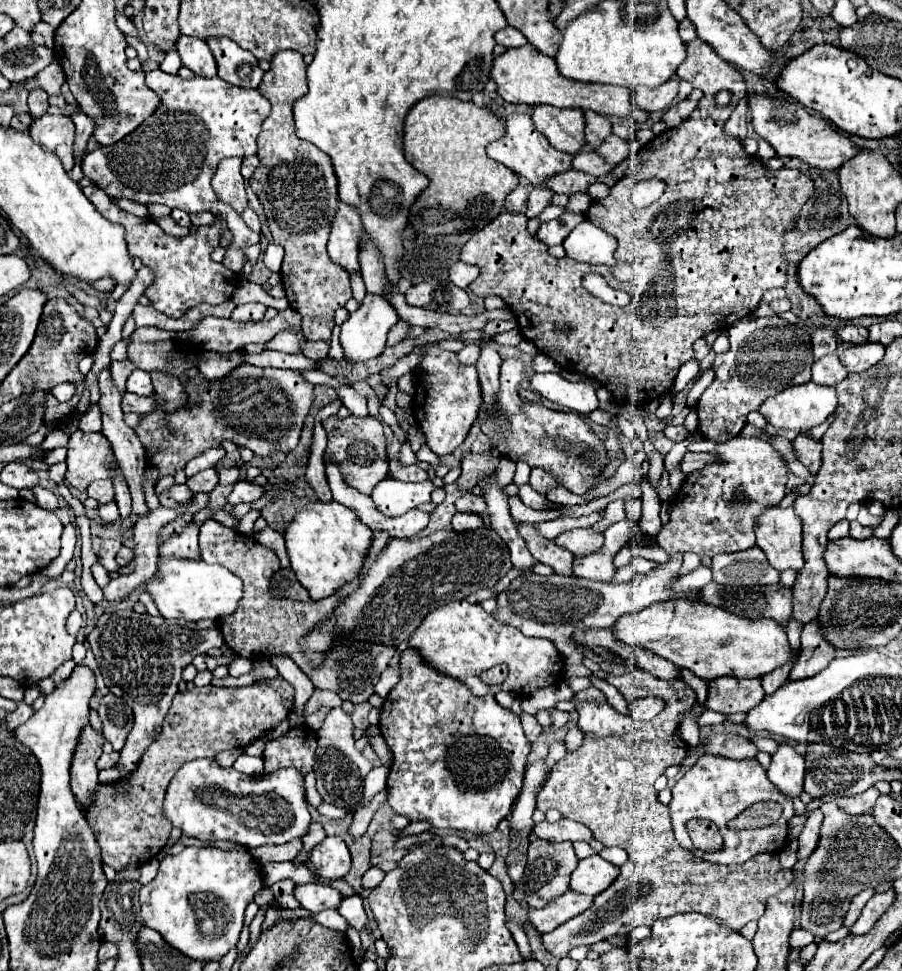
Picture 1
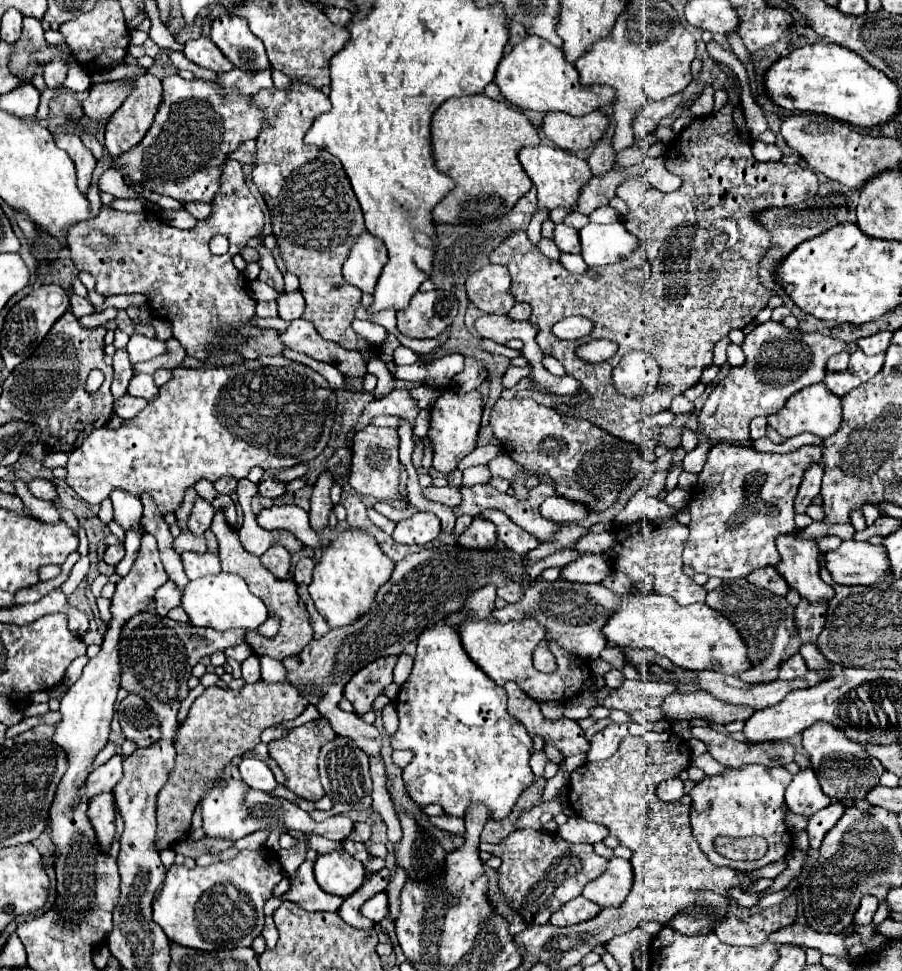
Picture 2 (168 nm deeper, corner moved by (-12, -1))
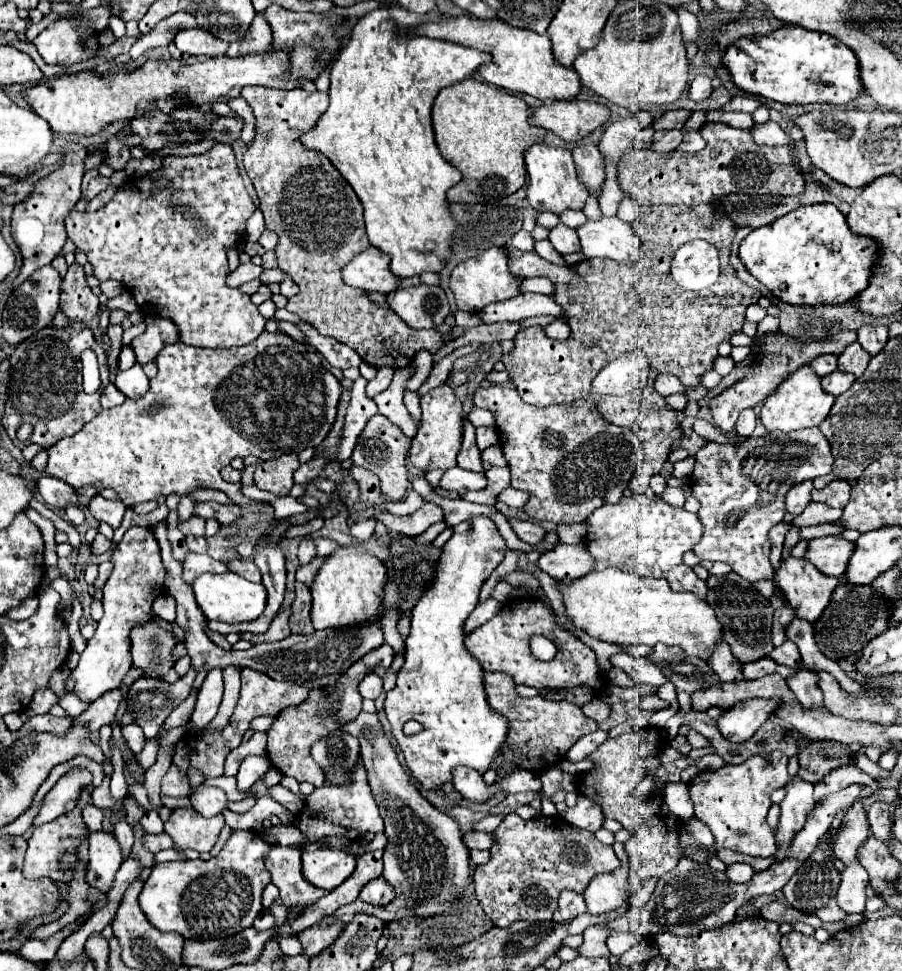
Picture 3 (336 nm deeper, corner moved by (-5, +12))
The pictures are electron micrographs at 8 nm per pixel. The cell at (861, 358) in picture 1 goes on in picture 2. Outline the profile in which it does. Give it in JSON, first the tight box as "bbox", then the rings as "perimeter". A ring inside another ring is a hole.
{"bbox":[848,350,884,382],"perimeter":[[[856,350],[850,354],[848,370],[850,370],[850,374],[856,374],[862,382],[868,382],[870,378],[874,378],[880,372],[882,364],[884,364],[884,354],[866,356],[860,350]]]}

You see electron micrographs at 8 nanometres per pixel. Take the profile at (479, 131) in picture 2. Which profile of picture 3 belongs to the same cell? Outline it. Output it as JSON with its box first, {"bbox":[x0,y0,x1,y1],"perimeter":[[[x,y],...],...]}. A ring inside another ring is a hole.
{"bbox":[431,79,545,203],"perimeter":[[[465,79],[441,89],[433,103],[431,117],[443,159],[463,175],[463,179],[447,191],[449,203],[489,203],[515,193],[527,175],[523,151],[545,137],[545,129],[529,125],[527,103],[521,97],[477,79]]]}

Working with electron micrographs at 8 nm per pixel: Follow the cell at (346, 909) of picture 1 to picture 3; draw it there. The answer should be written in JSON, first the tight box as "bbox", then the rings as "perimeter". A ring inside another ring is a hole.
{"bbox":[359,877,395,905],"perimeter":[[[377,877],[371,883],[367,883],[359,893],[359,899],[371,905],[387,905],[393,901],[393,897],[395,897],[395,891],[383,877]]]}

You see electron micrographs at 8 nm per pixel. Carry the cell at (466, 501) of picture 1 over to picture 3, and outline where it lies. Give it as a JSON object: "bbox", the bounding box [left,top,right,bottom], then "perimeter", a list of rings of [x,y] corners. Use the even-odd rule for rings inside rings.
{"bbox":[507,517,547,545],"perimeter":[[[509,517],[507,521],[509,521],[511,529],[517,533],[517,537],[519,537],[521,541],[525,541],[525,543],[535,545],[535,543],[543,541],[543,537],[547,535],[547,531],[545,531],[539,523],[533,523],[533,521],[521,521],[521,519],[517,519],[517,517]]]}

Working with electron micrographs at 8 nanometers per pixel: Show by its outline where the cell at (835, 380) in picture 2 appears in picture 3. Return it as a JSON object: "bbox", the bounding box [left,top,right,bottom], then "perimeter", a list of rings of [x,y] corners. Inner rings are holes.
{"bbox":[821,371,855,395],"perimeter":[[[833,371],[831,375],[825,375],[821,379],[821,385],[827,393],[831,395],[841,395],[843,391],[847,391],[847,387],[851,387],[851,383],[855,381],[855,375],[847,375],[845,371]]]}

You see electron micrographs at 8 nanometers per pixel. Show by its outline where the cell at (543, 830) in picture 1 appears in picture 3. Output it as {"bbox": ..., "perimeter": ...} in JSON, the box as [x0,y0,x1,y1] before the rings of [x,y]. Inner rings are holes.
{"bbox":[561,795,605,831],"perimeter":[[[579,795],[577,797],[577,805],[569,807],[561,817],[571,827],[587,829],[587,831],[597,831],[603,825],[603,821],[605,821],[601,807],[597,803],[593,803],[591,799],[583,799],[583,795]]]}

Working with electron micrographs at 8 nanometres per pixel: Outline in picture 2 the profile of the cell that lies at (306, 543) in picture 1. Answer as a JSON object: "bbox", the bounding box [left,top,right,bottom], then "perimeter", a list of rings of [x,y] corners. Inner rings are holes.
{"bbox":[308,528,394,630],"perimeter":[[[358,528],[340,530],[336,534],[336,540],[332,540],[328,548],[324,548],[322,560],[314,568],[314,580],[308,590],[316,604],[316,610],[334,630],[340,626],[350,626],[358,616],[370,612],[370,604],[374,602],[378,588],[386,584],[392,570],[394,562],[380,550],[378,542],[368,532]]]}

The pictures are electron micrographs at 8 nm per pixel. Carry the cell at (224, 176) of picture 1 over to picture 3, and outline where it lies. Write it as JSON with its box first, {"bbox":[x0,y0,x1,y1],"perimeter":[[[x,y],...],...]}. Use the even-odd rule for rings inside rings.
{"bbox":[65,143,267,349],"perimeter":[[[217,143],[203,155],[171,155],[171,159],[163,159],[163,169],[159,173],[171,179],[173,185],[179,185],[175,193],[159,189],[151,177],[131,177],[123,187],[119,187],[117,195],[105,207],[97,211],[71,211],[65,219],[67,237],[87,255],[93,275],[99,281],[121,281],[133,293],[141,313],[171,319],[179,329],[181,343],[193,347],[229,349],[257,339],[265,331],[267,319],[251,303],[249,295],[227,285],[229,267],[225,249],[242,240],[245,221],[255,211],[239,175],[231,145]],[[169,199],[179,203],[177,209],[169,207]]]}

